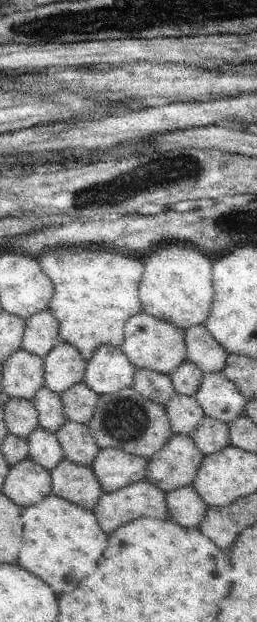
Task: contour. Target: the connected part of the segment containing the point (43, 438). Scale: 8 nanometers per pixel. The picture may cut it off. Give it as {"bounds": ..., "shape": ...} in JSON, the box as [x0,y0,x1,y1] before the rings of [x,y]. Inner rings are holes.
{"bounds":[28,426,64,471],"shape":[[[37,426],[28,437],[28,457],[51,471],[64,458],[64,451],[55,433]]]}

